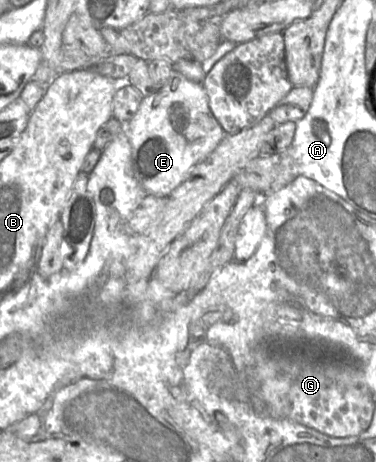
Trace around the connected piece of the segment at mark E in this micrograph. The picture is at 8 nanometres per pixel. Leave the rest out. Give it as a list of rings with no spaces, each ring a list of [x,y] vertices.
[[[173,64],[165,85],[143,97],[137,112],[125,124],[125,131],[132,147],[132,166],[137,182],[147,195],[164,198],[184,182],[192,168],[208,157],[225,137],[225,132],[209,108],[203,84],[188,80]]]

